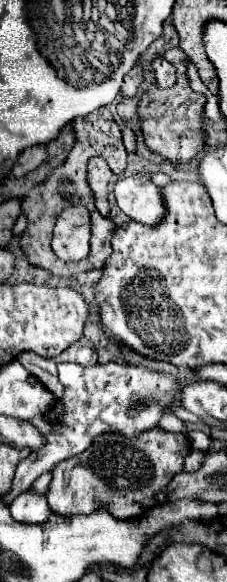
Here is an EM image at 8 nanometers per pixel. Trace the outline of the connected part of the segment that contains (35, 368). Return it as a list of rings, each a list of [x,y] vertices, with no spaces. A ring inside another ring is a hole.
[[[24,351],[18,355],[18,361],[54,395],[60,397],[60,393],[64,391],[64,387],[60,385],[58,377],[56,377],[56,361],[54,359],[46,359],[40,357],[32,351]]]

